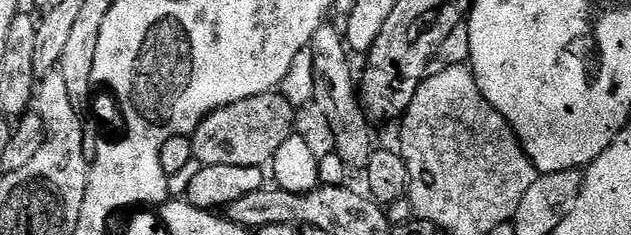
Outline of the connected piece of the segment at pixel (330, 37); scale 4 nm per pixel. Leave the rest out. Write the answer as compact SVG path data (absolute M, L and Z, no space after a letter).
M325 25L314 33L311 41L314 53L314 107L324 114L332 135L336 138L336 151L352 167L367 168L374 144L372 144L373 124L366 116L366 111L358 102L358 83L352 80L352 63L348 60L350 48L345 36L336 27Z

